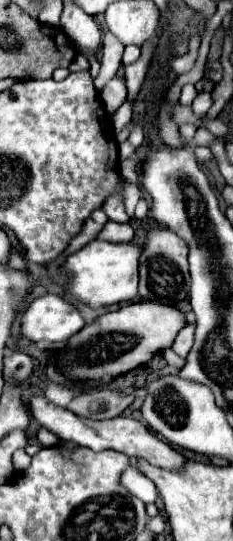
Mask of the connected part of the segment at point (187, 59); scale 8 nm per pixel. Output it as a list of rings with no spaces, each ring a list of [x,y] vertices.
[[[195,34],[189,40],[189,51],[184,56],[175,57],[170,61],[172,69],[181,75],[190,71],[198,57],[198,50],[201,43],[201,35]]]

